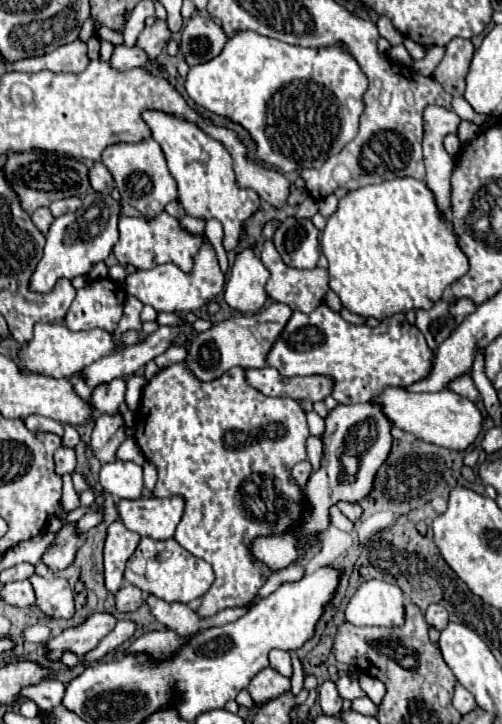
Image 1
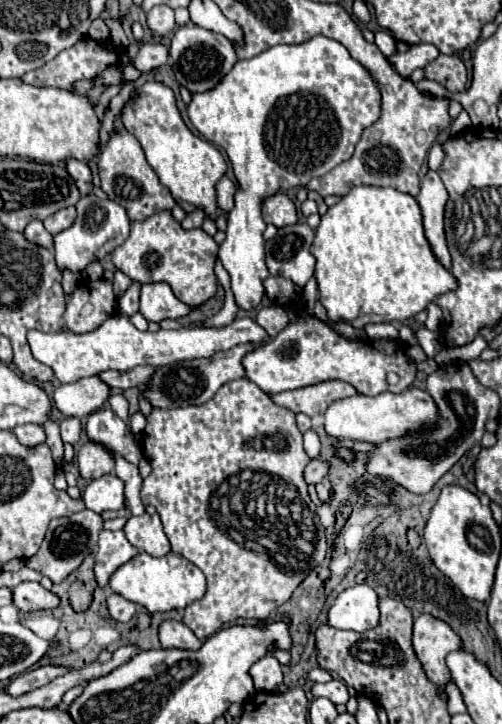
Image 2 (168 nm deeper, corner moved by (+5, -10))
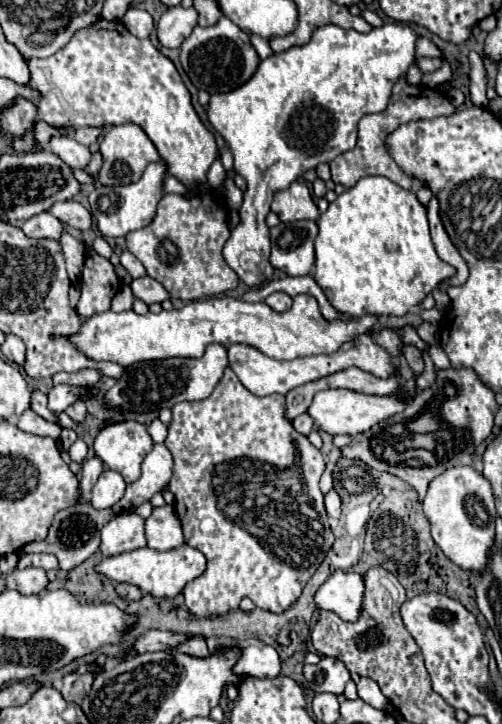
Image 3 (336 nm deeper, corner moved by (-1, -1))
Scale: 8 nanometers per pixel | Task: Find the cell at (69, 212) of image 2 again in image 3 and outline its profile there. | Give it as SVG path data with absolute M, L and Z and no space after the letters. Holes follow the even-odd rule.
M60 201L60 203L54 203L50 207L50 213L54 217L58 217L62 223L66 223L66 225L70 225L74 229L80 229L80 231L86 231L92 225L90 211L82 203L78 203L78 201Z

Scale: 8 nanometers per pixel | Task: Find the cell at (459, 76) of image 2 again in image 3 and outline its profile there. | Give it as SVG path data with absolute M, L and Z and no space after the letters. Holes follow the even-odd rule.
M424 57L424 59L418 59L416 63L418 63L418 67L422 69L422 73L432 73L432 71L440 69L444 61L446 61L444 57L436 57L436 59L430 59L430 57Z

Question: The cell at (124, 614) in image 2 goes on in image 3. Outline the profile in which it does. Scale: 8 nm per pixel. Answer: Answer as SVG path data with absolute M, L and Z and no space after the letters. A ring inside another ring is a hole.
M118 583L118 585L116 585L116 593L118 593L122 599L126 599L126 601L138 601L138 599L142 597L140 589L134 587L134 585L128 585L128 583Z

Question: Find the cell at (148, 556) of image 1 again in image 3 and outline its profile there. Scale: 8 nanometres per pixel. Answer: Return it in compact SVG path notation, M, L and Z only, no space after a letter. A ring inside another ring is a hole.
M186 543L170 551L152 551L150 547L142 547L142 549L134 549L128 553L120 553L116 557L102 559L96 565L96 571L112 579L114 583L130 583L130 585L136 585L140 591L150 593L152 597L172 599L178 593L182 593L186 583L194 581L206 571L206 557L198 549Z

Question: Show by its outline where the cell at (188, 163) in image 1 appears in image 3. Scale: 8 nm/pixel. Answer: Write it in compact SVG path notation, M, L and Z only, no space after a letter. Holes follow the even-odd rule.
M98 19L92 27L78 31L70 43L46 59L30 59L30 87L36 87L42 93L42 101L38 105L38 115L46 123L54 127L86 127L86 125L122 125L134 123L138 125L158 149L162 161L168 165L168 173L184 183L188 189L200 187L200 191L210 191L210 183L206 179L210 165L220 157L214 135L200 123L186 85L182 83L180 73L174 63L164 57L148 39L134 37L120 21Z

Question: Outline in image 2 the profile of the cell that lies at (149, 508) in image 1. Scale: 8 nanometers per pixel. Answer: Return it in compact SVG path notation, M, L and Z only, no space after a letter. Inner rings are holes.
M158 514L130 516L124 526L126 538L140 550L150 556L166 556L170 552L170 542L162 530Z

